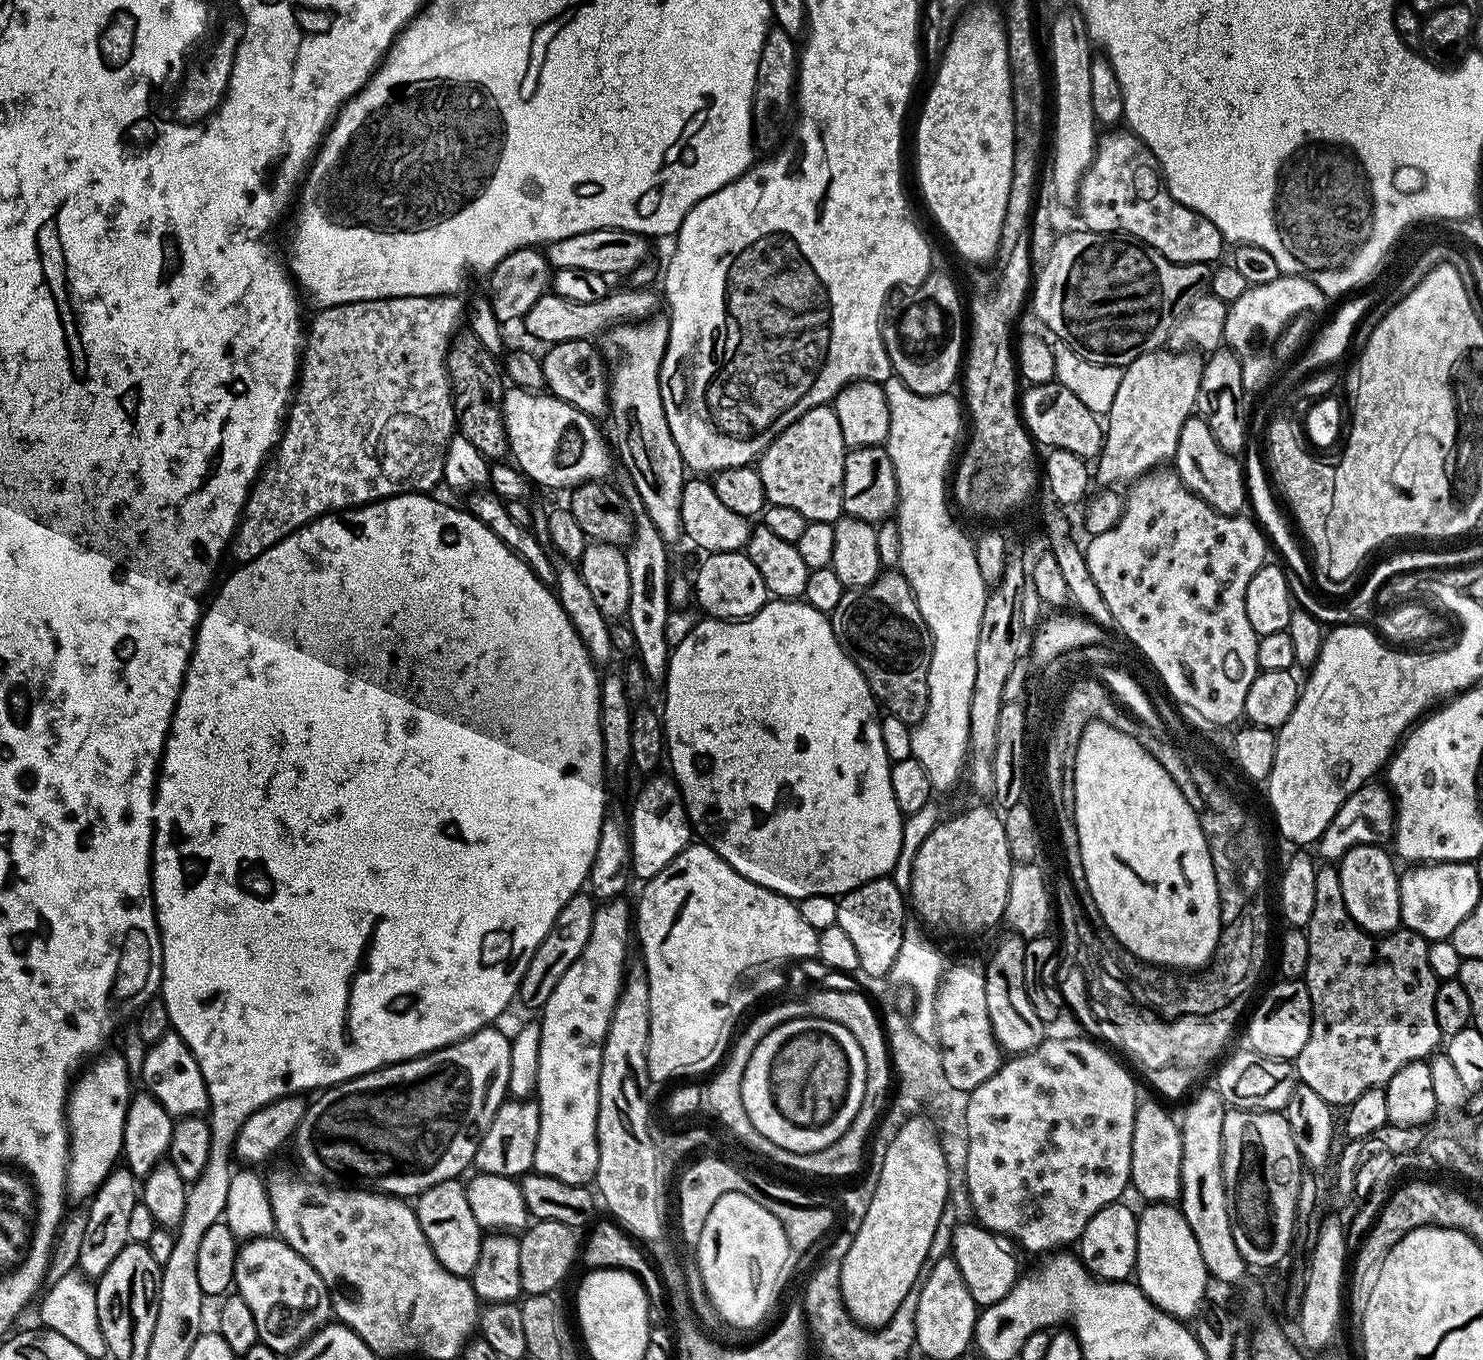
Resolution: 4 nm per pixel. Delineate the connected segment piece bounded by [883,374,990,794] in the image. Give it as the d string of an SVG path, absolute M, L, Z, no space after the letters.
M895 374L883 381L883 386L890 410L886 447L890 462L894 462L900 495L894 513L894 523L902 538L899 571L910 582L918 610L922 610L932 636L928 705L924 719L912 728L912 759L926 770L933 793L940 794L950 791L966 772L978 630L990 588L978 571L973 537L956 525L950 507L950 469L958 452L956 443L962 440L961 401L952 394L914 394Z

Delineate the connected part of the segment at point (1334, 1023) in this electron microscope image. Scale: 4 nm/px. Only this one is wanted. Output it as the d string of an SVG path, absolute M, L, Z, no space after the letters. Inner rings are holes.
M1320 866L1314 878L1314 914L1310 914L1307 929L1310 958L1303 981L1310 990L1312 1003L1312 1029L1302 1054L1298 1054L1294 1067L1299 1083L1310 1086L1326 1103L1333 1106L1353 1104L1366 1090L1384 1088L1410 1062L1427 1061L1441 1047L1438 1018L1434 1018L1434 994L1437 979L1430 970L1429 941L1399 927L1383 936L1363 932L1350 918L1346 902L1342 902L1340 874L1335 867Z

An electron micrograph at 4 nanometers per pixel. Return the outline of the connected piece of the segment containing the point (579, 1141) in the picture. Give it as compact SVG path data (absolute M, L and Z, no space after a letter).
M627 899L606 900L596 905L596 913L594 914L594 923L590 929L590 938L586 942L582 954L578 954L578 958L574 962L574 966L570 966L570 970L566 970L566 974L562 974L562 982L558 982L558 986L554 986L554 994L550 994L550 998L546 1001L542 1009L544 1017L538 1020L540 1033L542 1034L542 1042L540 1043L540 1053L538 1054L538 1082L534 1099L536 1105L540 1107L540 1129L538 1130L538 1146L534 1150L533 1169L542 1174L546 1174L550 1178L558 1178L562 1182L570 1182L571 1184L587 1185L589 1181L595 1177L596 1167L598 1166L598 1158L600 1151L598 1150L598 1142L596 1141L596 1119L598 1118L598 1098L600 1097L600 1071L602 1070L602 1050L606 1042L606 1034L610 1030L610 1018L614 1014L614 1006L620 997L620 991L624 989L624 981L626 979L626 969L629 967L628 960L628 943L634 940L634 908L631 903L627 904Z

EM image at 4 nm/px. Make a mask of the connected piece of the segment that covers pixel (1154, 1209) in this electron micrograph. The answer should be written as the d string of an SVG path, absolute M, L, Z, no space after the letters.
M1148 1202L1143 1207L1144 1209L1139 1209L1136 1218L1138 1250L1135 1283L1163 1312L1177 1320L1187 1321L1199 1313L1205 1303L1204 1291L1210 1285L1210 1277L1202 1262L1202 1254L1198 1251L1194 1230L1190 1230L1190 1222L1186 1222L1183 1212L1175 1203Z

